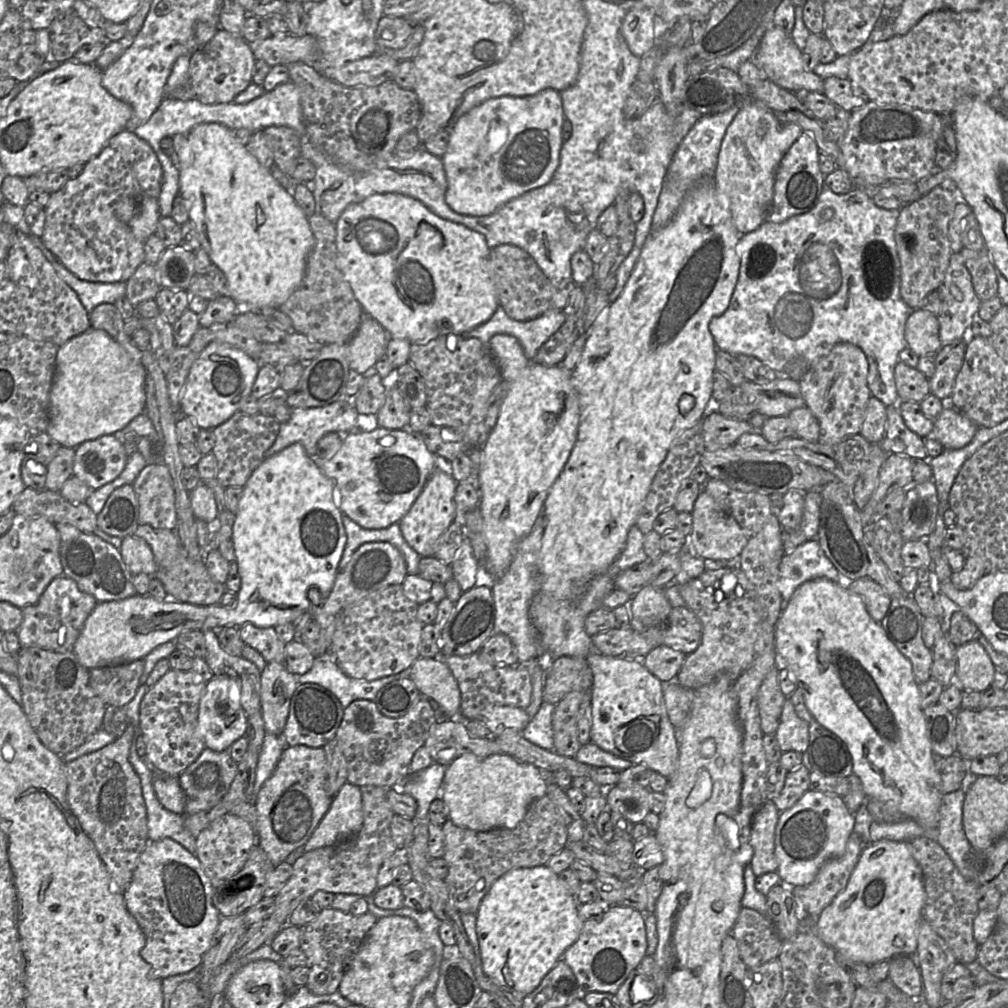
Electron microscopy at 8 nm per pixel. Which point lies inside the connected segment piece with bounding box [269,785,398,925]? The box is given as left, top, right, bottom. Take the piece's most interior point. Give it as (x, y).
(351, 866)

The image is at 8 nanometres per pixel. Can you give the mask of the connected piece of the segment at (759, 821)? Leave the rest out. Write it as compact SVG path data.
M768 800L753 817L750 844L754 854L750 864L756 877L777 871L778 862L774 846L779 815L774 802Z

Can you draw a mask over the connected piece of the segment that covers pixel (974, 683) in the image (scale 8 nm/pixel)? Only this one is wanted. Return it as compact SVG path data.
M978 640L958 646L955 656L954 683L960 688L977 692L984 692L991 687L995 666Z

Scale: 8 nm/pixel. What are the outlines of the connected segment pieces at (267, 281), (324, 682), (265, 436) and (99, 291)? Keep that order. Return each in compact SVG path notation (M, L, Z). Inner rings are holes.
M202 123L192 128L187 137L187 150L182 155L179 170L179 193L185 200L185 206L189 213L189 219L195 224L199 235L201 248L208 254L211 262L215 264L225 275L225 295L230 296L241 309L258 311L263 307L278 309L291 294L299 287L305 274L306 262L309 254L315 246L315 238L310 229L308 218L298 206L292 194L285 190L272 176L271 171L263 167L257 159L251 155L246 146L238 143L232 136L232 131L218 123Z
M331 652L314 659L312 667L298 675L298 683L315 683L331 693L340 701L343 708L359 699L373 701L378 691L386 684L401 678L409 679L410 668L402 672L372 681L355 679L347 676L335 662Z
M236 411L228 420L212 429L215 443L211 452L217 460L216 478L223 487L243 487L252 472L260 465L265 452L273 445L280 423L274 416L260 413L248 415Z
M30 234L28 236L42 251L46 259L55 269L58 276L77 294L80 302L88 313L90 313L99 304L114 304L119 298L126 295L125 282L103 283L80 279L70 272L59 261L59 259L44 246L40 237L34 234Z

